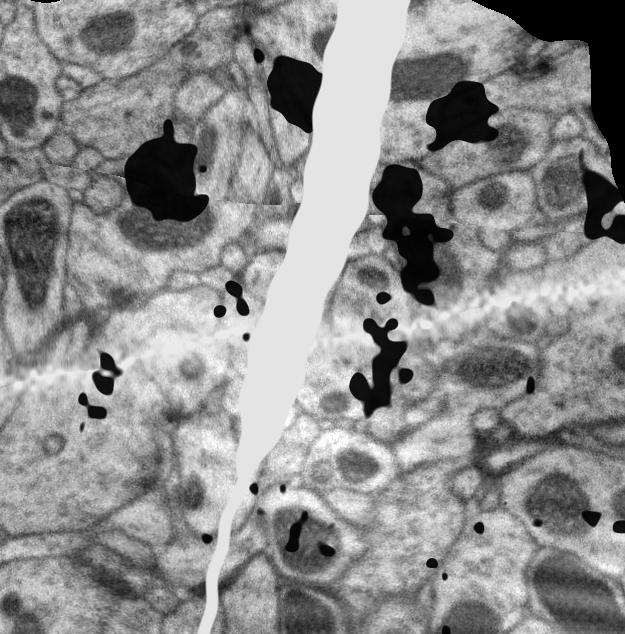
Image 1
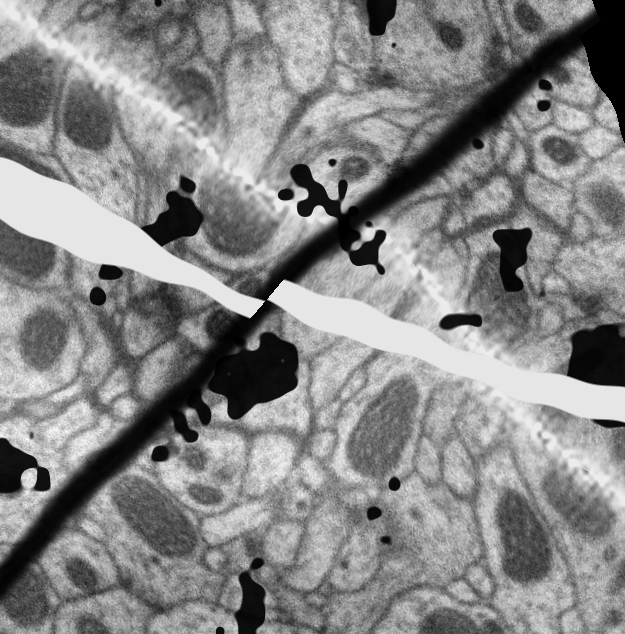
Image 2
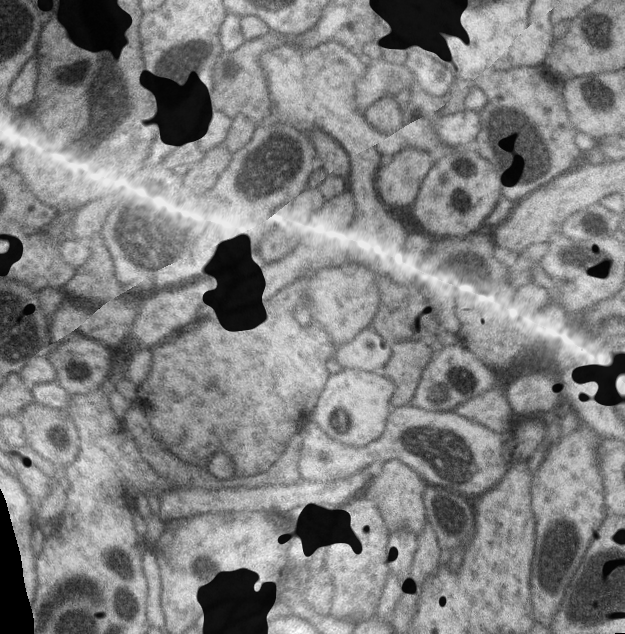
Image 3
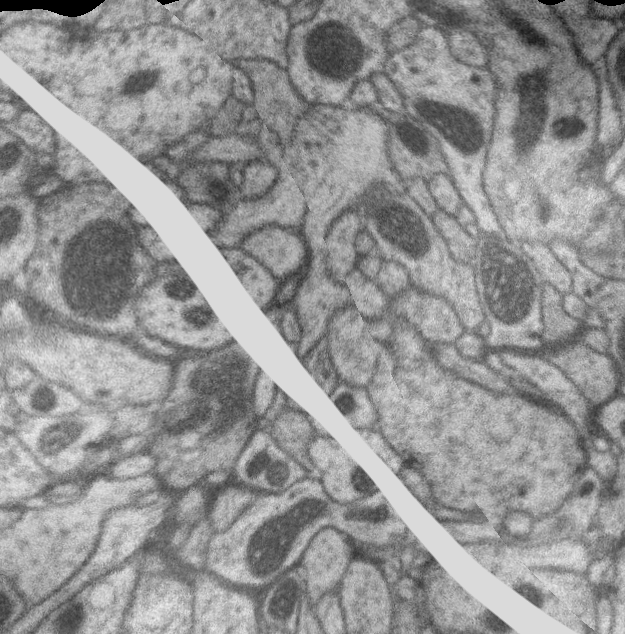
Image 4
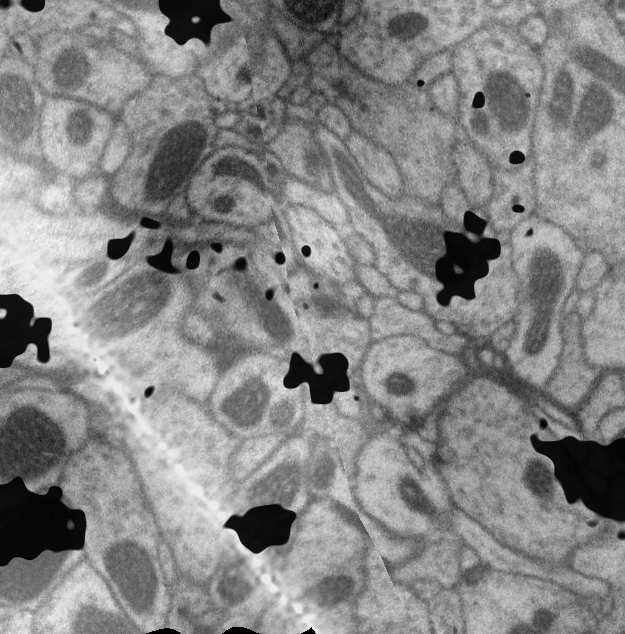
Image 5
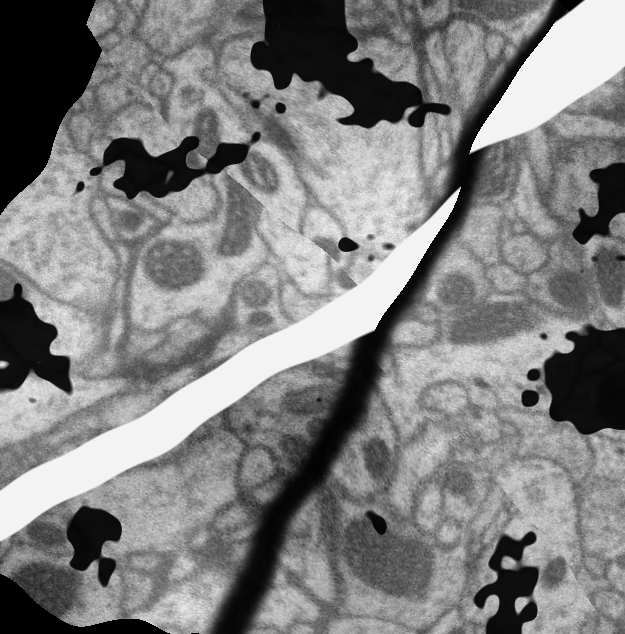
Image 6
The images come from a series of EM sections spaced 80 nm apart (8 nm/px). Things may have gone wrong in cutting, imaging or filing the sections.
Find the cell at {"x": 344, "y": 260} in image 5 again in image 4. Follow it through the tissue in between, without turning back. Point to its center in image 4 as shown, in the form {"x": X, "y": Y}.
{"x": 283, "y": 253}

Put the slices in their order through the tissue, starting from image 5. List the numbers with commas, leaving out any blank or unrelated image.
5, 1, 2, 3, 4, 6

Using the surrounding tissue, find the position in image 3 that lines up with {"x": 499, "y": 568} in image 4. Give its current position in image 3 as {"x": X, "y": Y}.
{"x": 225, "y": 539}

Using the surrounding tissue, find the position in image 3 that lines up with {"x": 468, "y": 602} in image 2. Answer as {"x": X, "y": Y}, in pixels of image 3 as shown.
{"x": 245, "y": 16}

